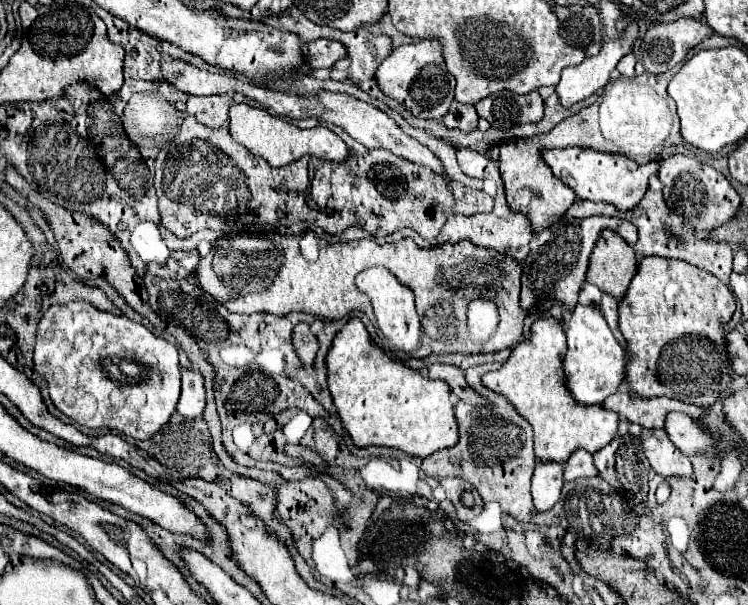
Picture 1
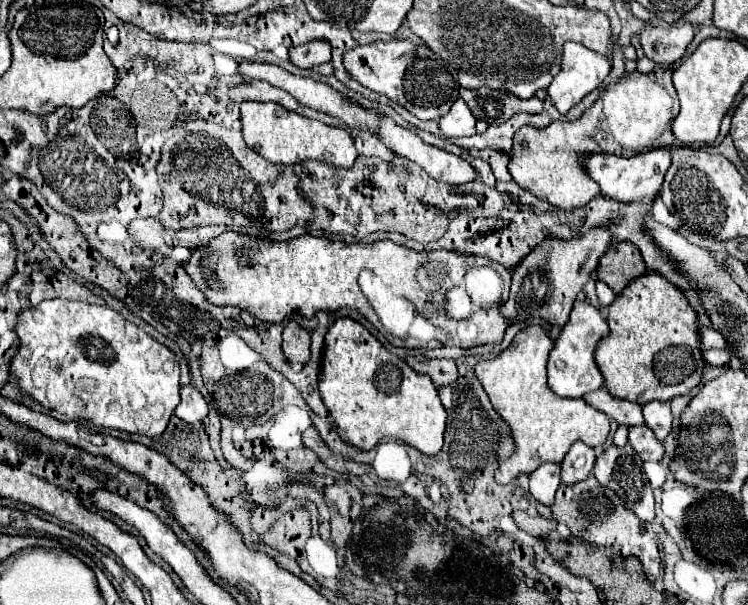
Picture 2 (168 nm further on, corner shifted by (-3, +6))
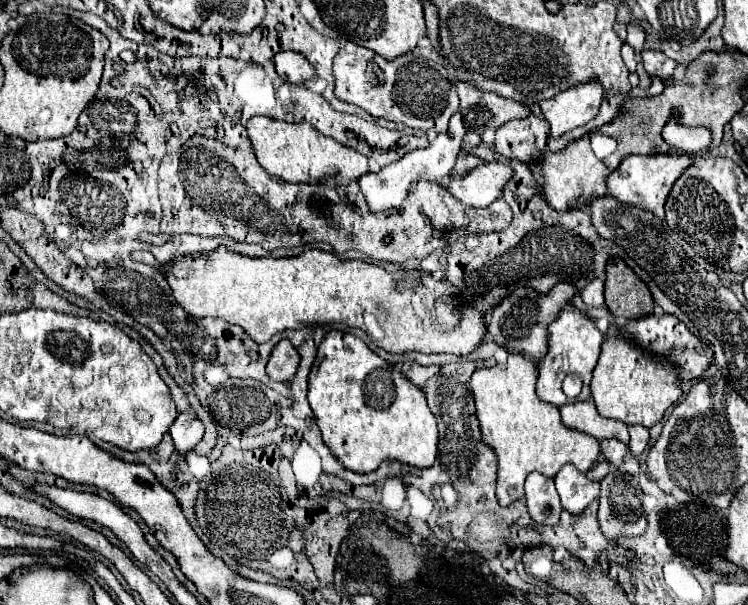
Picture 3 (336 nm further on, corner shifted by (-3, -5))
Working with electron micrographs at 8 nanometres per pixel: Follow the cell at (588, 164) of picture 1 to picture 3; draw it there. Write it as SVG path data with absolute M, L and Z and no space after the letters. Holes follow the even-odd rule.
M633 154L633 156L627 156L621 162L621 166L607 178L607 188L609 188L609 194L615 196L617 200L621 200L623 204L631 204L641 210L649 210L657 218L663 220L663 216L665 216L663 208L665 208L667 196L669 196L673 184L677 182L677 178L691 164L693 164L693 158L689 158L685 154L681 154L681 156L677 156L677 154L655 154L655 156Z

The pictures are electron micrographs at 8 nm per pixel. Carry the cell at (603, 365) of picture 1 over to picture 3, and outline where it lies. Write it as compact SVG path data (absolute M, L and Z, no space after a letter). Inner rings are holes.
M563 310L559 314L557 320L553 320L553 324L549 324L549 348L545 358L539 364L539 376L537 376L537 396L543 402L555 404L555 406L563 406L567 404L567 396L561 390L561 382L567 374L579 374L583 378L583 390L577 396L577 400L587 400L591 396L589 392L589 382L591 382L591 374L593 368L599 360L599 352L601 352L601 344L603 344L603 336L599 334L599 330L595 328L593 320L577 310Z

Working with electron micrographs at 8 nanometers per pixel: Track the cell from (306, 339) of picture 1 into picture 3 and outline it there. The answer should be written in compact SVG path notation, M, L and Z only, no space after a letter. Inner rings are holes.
M283 338L271 352L267 372L271 380L277 382L289 382L299 366L299 354L295 346L289 342L289 338Z

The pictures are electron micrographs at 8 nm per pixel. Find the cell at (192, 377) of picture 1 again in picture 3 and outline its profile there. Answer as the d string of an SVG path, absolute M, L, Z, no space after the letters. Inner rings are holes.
M181 412L175 422L169 426L169 434L173 438L175 450L179 456L185 456L189 450L197 446L197 442L203 438L203 424L197 420L191 412Z

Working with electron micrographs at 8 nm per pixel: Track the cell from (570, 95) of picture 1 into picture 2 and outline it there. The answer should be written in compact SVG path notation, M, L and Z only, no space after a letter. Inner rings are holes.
M565 43L561 73L547 87L559 113L567 113L587 93L597 89L611 71L611 59L601 57L595 51L579 43Z

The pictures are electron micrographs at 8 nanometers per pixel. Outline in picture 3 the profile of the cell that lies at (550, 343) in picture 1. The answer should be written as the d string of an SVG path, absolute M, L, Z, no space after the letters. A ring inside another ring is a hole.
M509 354L505 364L477 370L471 376L481 442L497 454L497 502L501 506L509 506L523 496L523 482L531 472L537 470L553 478L563 464L571 462L585 474L599 456L599 442L583 432L563 428L557 406L537 398L535 382L537 362L523 354Z

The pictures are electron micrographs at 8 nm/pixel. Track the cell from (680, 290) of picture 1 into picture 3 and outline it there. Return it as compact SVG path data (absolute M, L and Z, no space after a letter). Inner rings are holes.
M611 326L593 372L591 396L601 416L621 420L627 426L641 424L651 428L653 424L661 422L665 410L681 398L677 368L665 362L659 364L659 360L653 356L645 356L645 352L635 348L629 340L623 340L619 326Z

